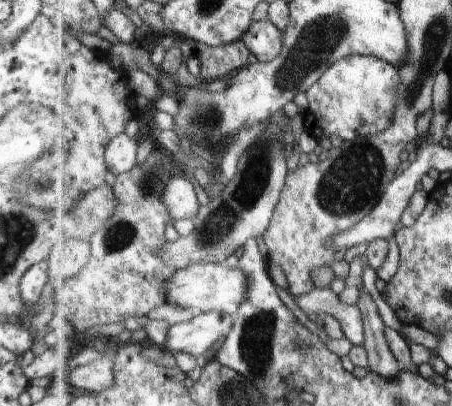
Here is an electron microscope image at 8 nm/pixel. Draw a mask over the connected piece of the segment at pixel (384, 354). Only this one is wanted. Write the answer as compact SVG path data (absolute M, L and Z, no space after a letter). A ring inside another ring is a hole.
M367 290L358 303L363 309L366 322L367 340L363 345L369 349L369 360L371 360L369 372L396 377L405 366L392 349L386 333L385 318L381 316L379 304Z

